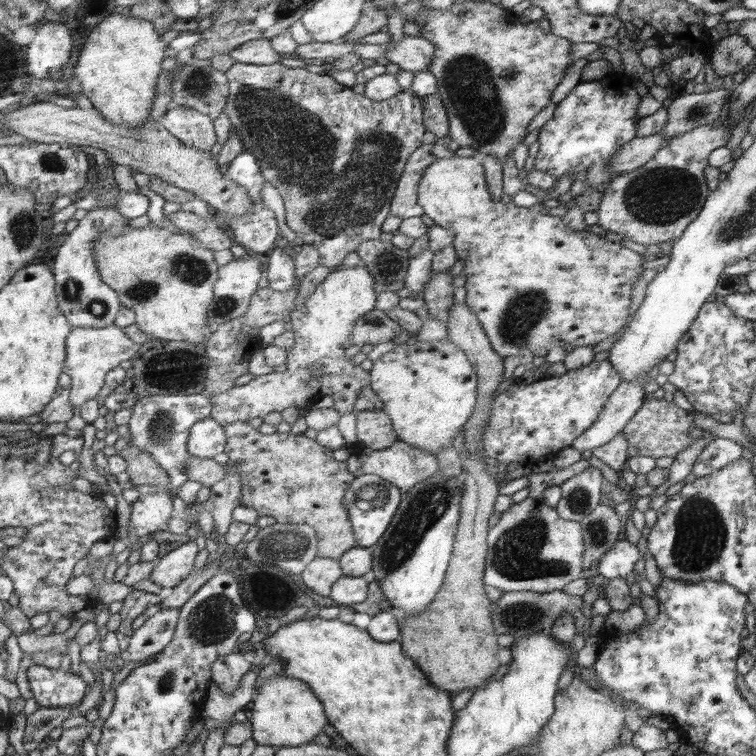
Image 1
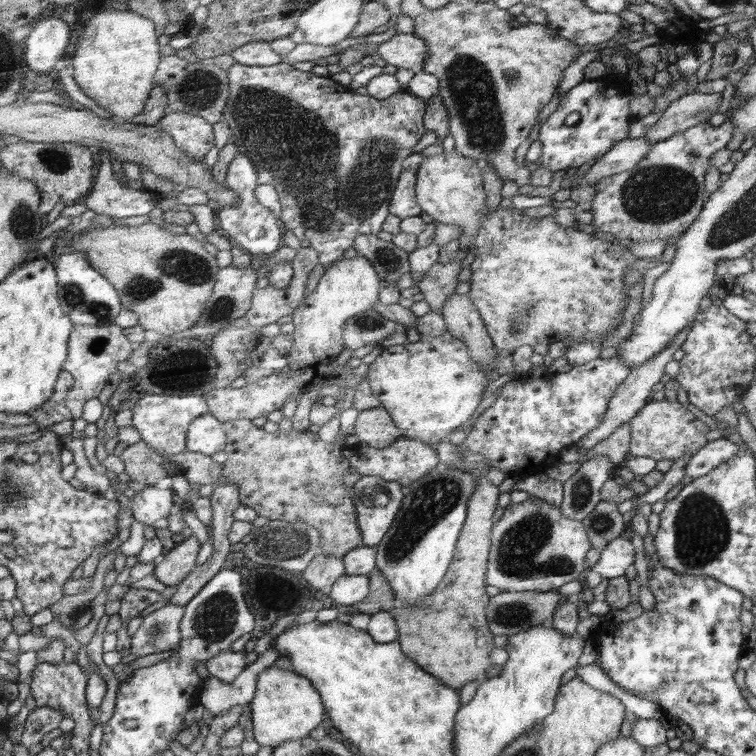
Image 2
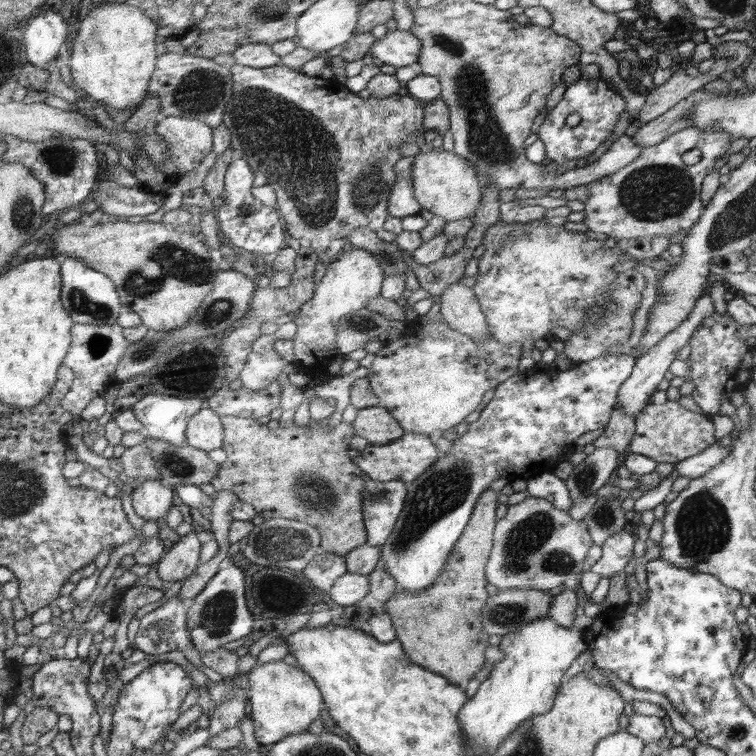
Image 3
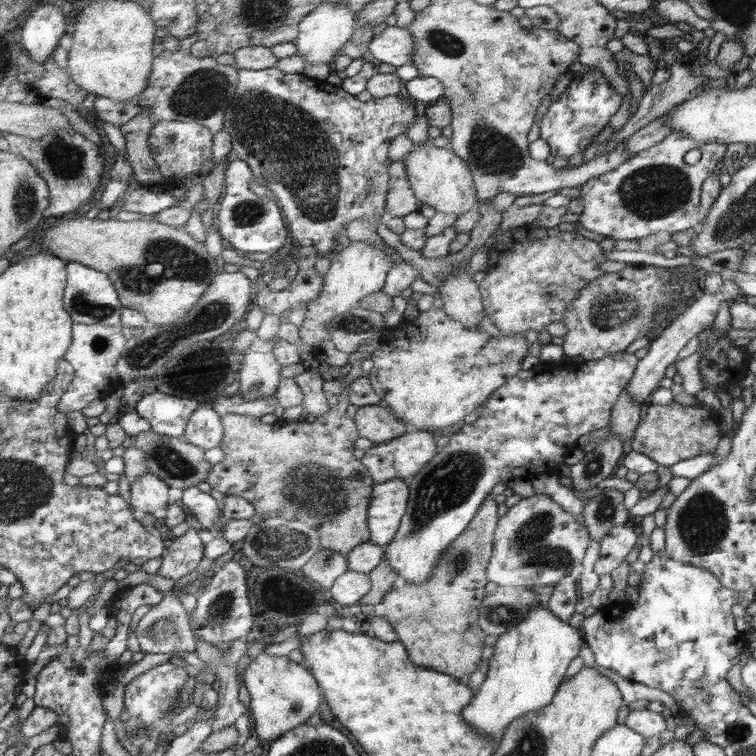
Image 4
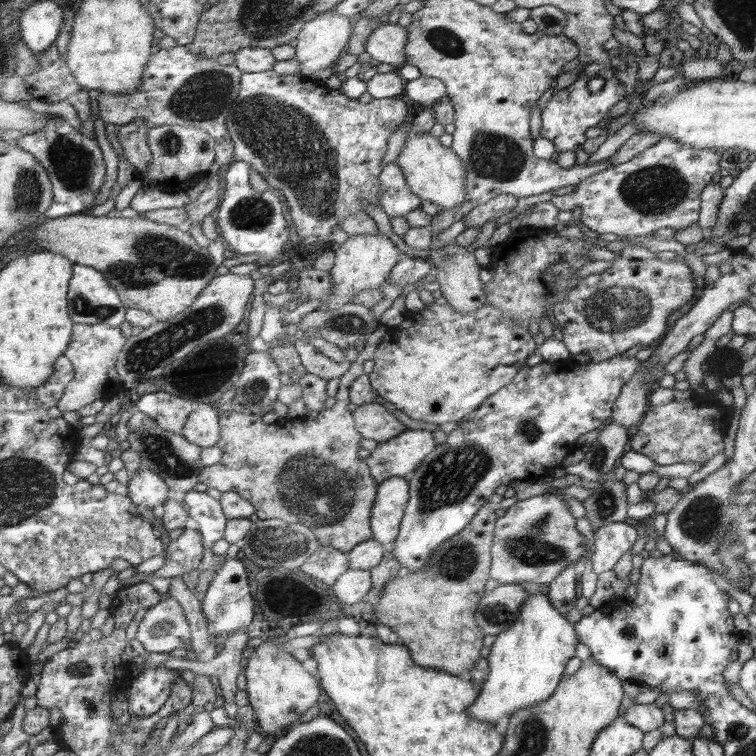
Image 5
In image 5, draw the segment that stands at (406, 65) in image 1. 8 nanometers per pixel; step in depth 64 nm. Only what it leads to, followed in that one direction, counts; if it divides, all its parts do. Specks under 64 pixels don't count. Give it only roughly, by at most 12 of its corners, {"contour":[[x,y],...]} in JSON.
{"contour":[[384,23],[368,36],[365,51],[396,67],[408,58],[409,33]]}

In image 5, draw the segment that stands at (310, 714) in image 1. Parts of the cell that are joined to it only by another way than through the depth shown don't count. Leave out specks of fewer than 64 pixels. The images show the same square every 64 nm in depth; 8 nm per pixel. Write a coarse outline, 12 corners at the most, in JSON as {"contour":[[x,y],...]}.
{"contour":[[272,640],[244,660],[262,735],[300,722],[318,680]]}

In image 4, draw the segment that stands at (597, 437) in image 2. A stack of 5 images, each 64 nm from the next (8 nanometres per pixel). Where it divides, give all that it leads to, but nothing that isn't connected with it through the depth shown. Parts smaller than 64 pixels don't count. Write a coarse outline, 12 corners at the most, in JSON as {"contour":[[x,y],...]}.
{"contour":[[734,280],[704,292],[649,343],[628,393],[648,402],[678,352],[744,297]]}

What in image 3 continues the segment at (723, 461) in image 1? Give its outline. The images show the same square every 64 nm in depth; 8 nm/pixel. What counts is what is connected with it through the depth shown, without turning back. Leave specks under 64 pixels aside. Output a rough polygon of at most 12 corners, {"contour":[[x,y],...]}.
{"contour":[[718,442],[674,465],[695,479],[720,464],[730,451]]}

